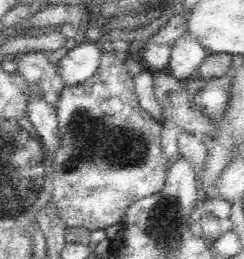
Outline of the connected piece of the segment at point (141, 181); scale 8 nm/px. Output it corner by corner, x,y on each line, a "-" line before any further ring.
103,51
96,74
84,84
65,86
56,104
61,143
52,153
54,207
62,223
70,228
106,230
121,223
127,208
138,200
161,192
172,162
164,153
161,143
162,123
139,105
134,93
133,76
128,73
126,63
118,60
114,51

